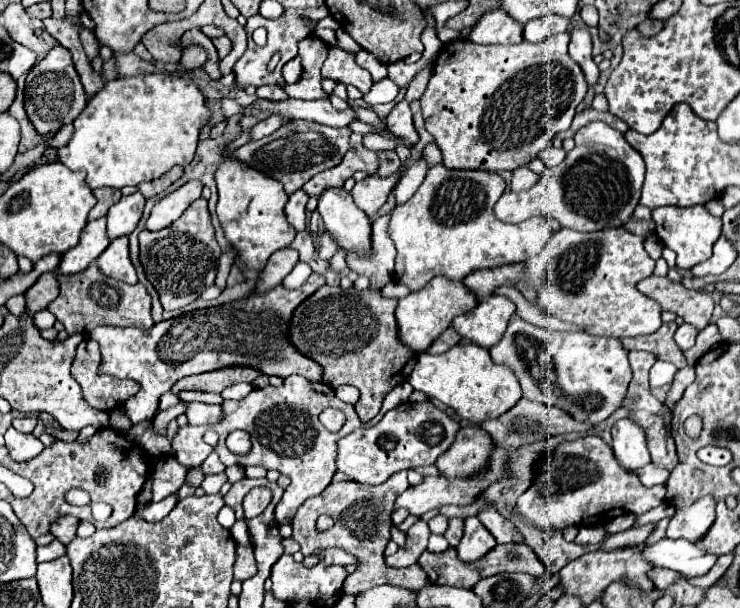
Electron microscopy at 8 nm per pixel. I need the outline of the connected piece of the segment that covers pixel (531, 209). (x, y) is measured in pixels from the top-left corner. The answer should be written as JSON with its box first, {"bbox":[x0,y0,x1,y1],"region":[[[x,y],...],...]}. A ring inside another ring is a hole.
{"bbox":[494,122,644,232],"region":[[[590,122],[576,136],[576,148],[566,154],[564,162],[546,168],[540,180],[524,192],[504,192],[494,206],[502,222],[522,222],[532,216],[552,216],[564,228],[578,232],[608,230],[626,224],[640,200],[644,182],[644,160],[626,144],[624,136],[606,122]]]}

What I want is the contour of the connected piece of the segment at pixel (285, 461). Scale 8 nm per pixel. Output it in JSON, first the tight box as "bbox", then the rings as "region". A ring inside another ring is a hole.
{"bbox":[172,376,362,524],"region":[[[290,376],[278,388],[274,388],[274,386],[254,388],[244,400],[226,400],[226,402],[222,402],[222,414],[224,414],[224,418],[218,424],[180,428],[172,442],[172,456],[176,456],[176,460],[180,464],[184,464],[186,468],[198,468],[208,458],[208,454],[214,450],[214,452],[218,452],[220,462],[226,466],[232,466],[232,464],[238,464],[244,468],[262,466],[262,468],[278,470],[280,474],[288,476],[292,480],[292,488],[284,490],[284,496],[276,504],[276,510],[274,510],[278,524],[292,522],[298,506],[306,498],[320,494],[330,484],[330,480],[336,472],[336,464],[334,464],[336,462],[336,440],[350,434],[352,430],[360,428],[360,424],[362,424],[358,420],[354,404],[346,404],[340,398],[336,398],[334,388],[330,388],[328,384],[310,382],[302,376]],[[328,406],[338,408],[346,414],[344,428],[338,434],[328,432],[318,420],[320,412]],[[208,428],[218,432],[218,436],[220,436],[218,446],[208,446],[202,440],[202,434]],[[236,428],[248,430],[252,436],[252,450],[246,456],[236,456],[236,454],[228,452],[228,448],[224,446],[228,432],[236,430]]]}

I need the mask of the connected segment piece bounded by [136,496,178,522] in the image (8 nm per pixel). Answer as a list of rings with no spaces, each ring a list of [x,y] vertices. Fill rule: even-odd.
[[[168,496],[168,500],[162,500],[162,502],[156,502],[152,506],[148,506],[146,510],[136,510],[136,514],[144,520],[150,520],[150,522],[156,522],[156,520],[162,520],[164,516],[170,514],[170,510],[176,506],[178,498],[176,496]]]

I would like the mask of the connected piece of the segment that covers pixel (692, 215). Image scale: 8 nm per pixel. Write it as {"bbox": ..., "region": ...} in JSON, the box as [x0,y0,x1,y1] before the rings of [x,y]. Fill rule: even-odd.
{"bbox":[652,206,722,268],"region":[[[704,206],[690,208],[656,208],[652,210],[652,220],[656,222],[656,236],[664,246],[676,252],[678,268],[692,268],[712,256],[712,244],[720,238],[722,220],[706,212]]]}

